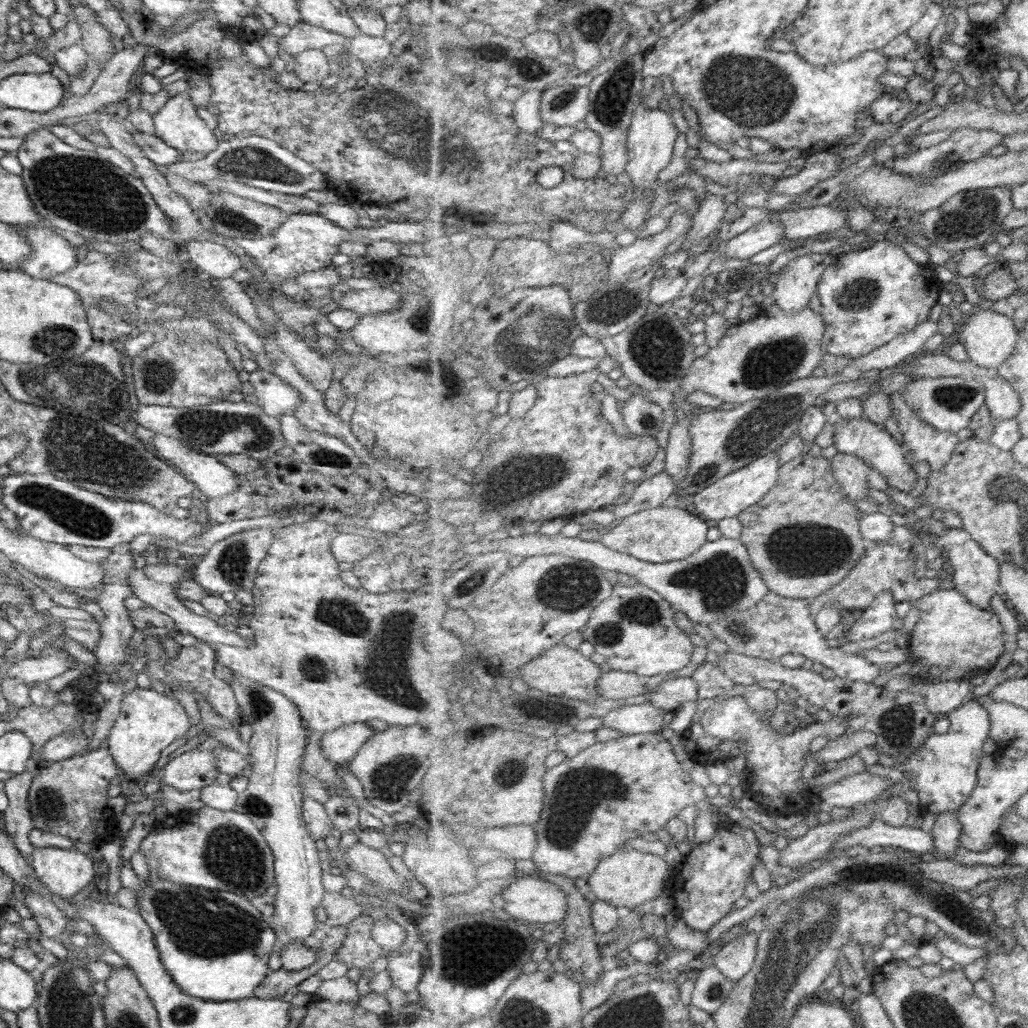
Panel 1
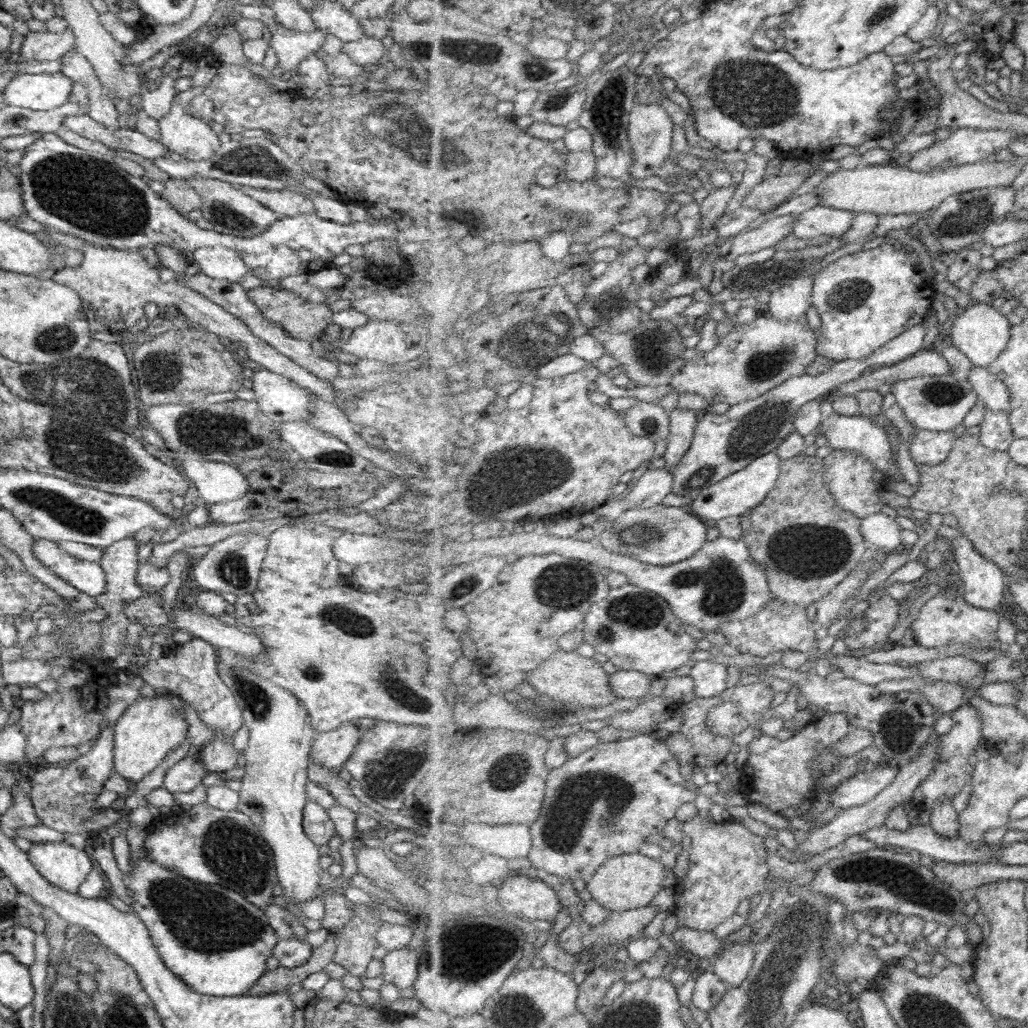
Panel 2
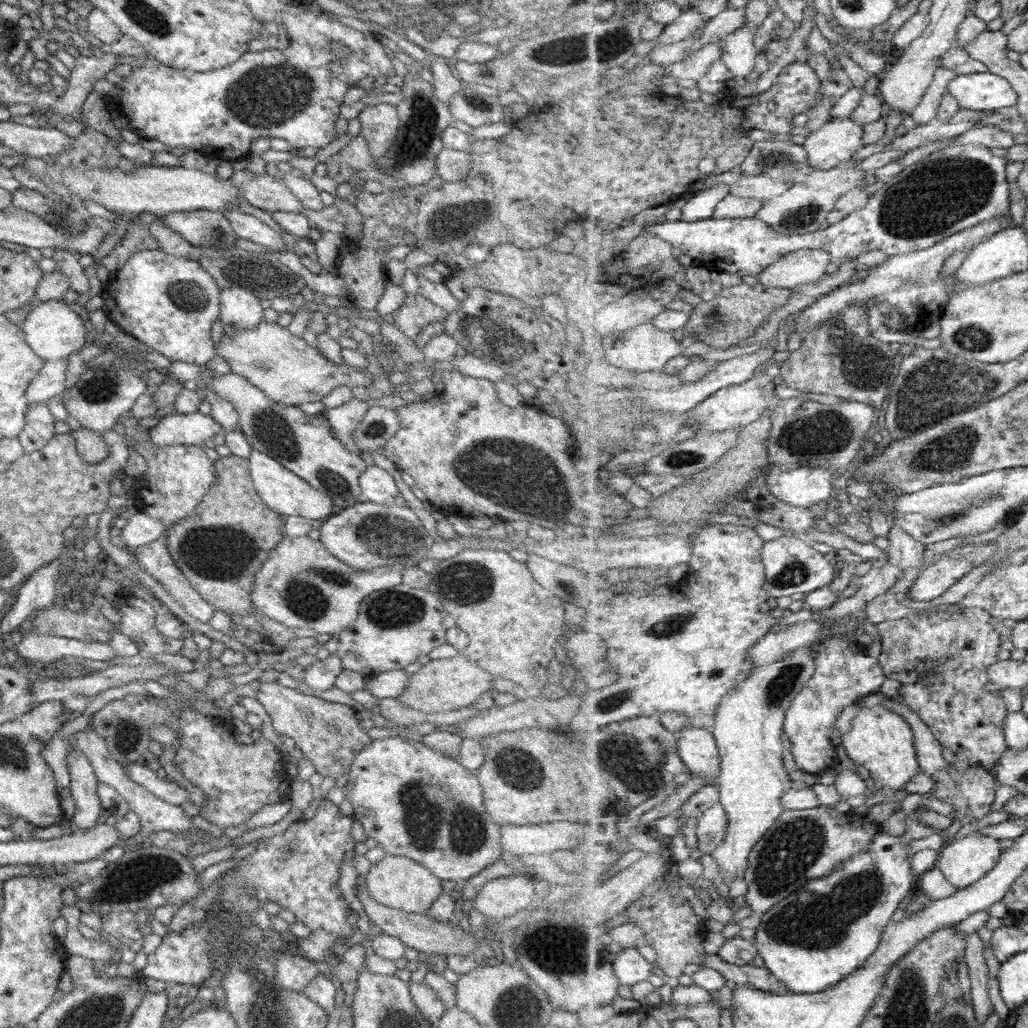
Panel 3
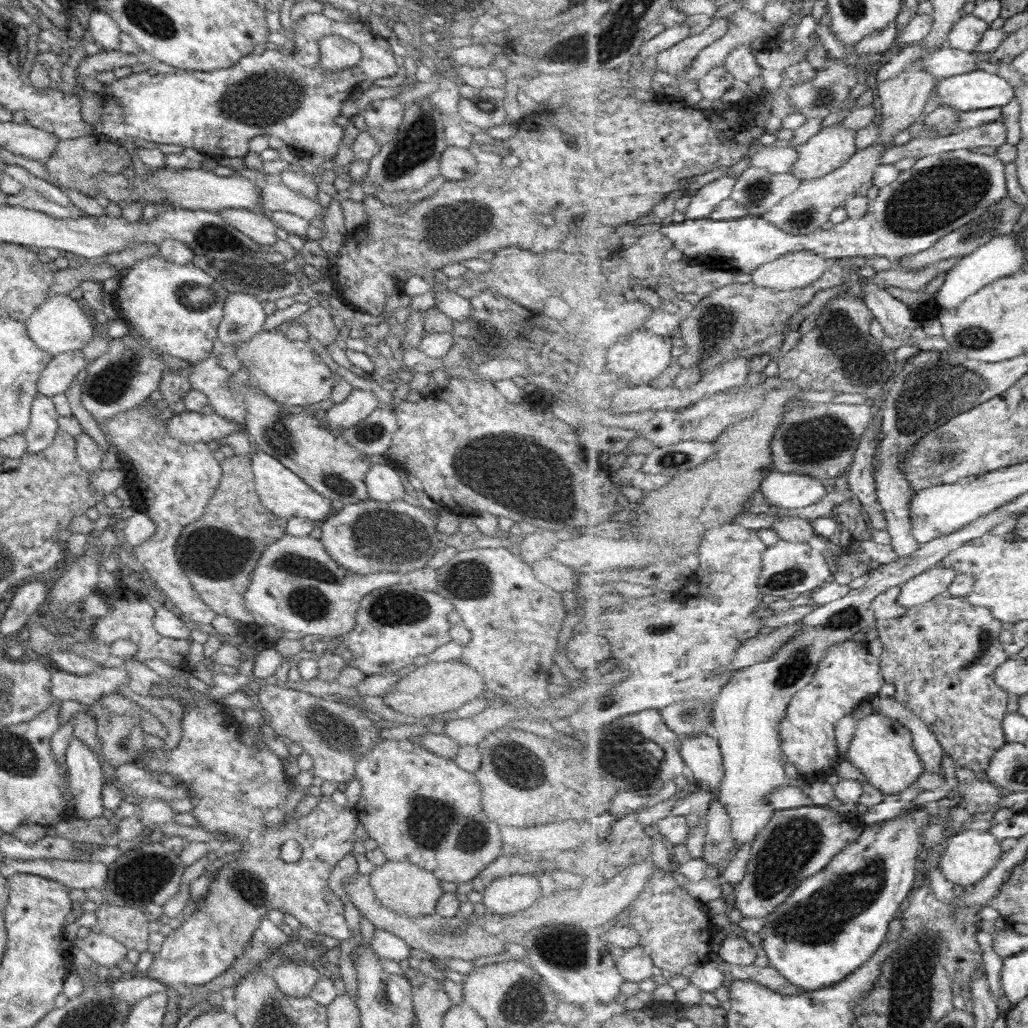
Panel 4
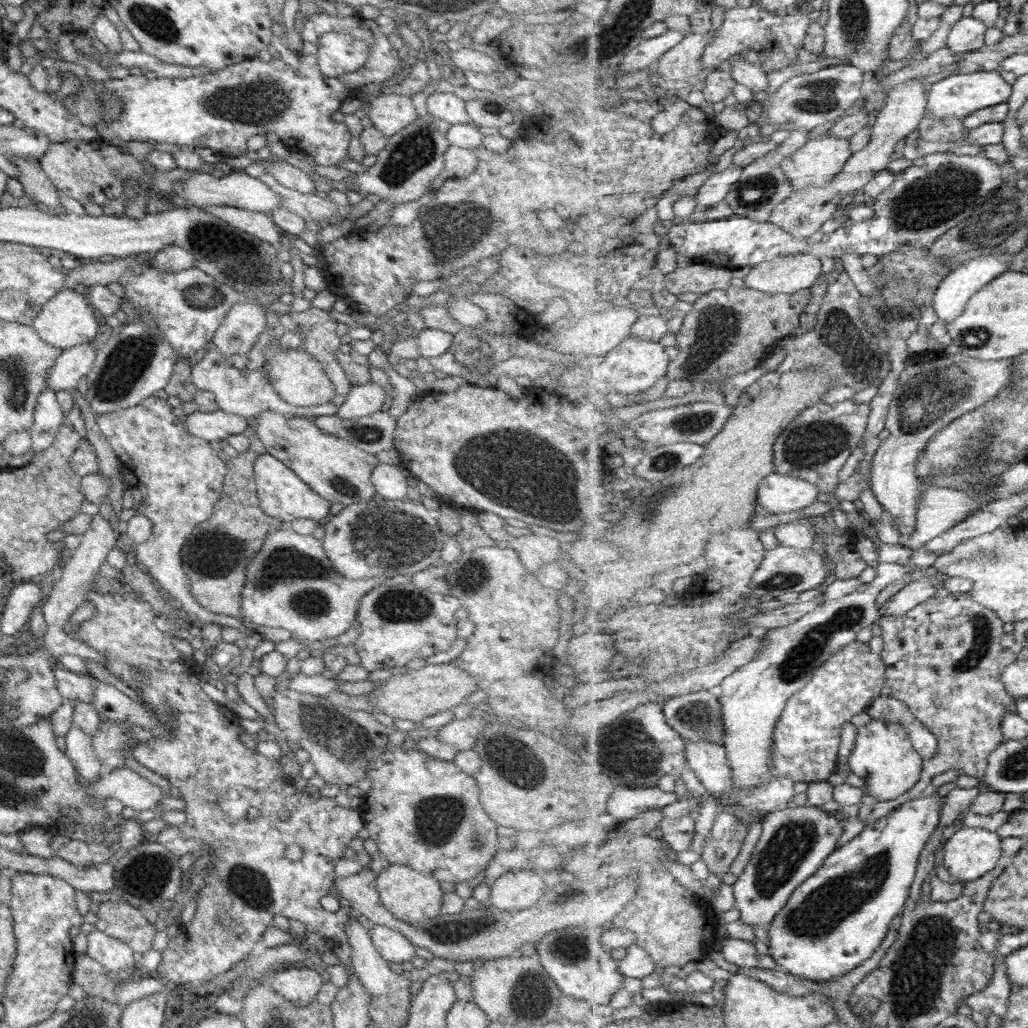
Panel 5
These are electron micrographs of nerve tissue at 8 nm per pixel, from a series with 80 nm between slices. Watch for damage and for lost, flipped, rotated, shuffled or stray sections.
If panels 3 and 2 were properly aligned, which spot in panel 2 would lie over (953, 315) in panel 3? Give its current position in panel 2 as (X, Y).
(74, 315)

